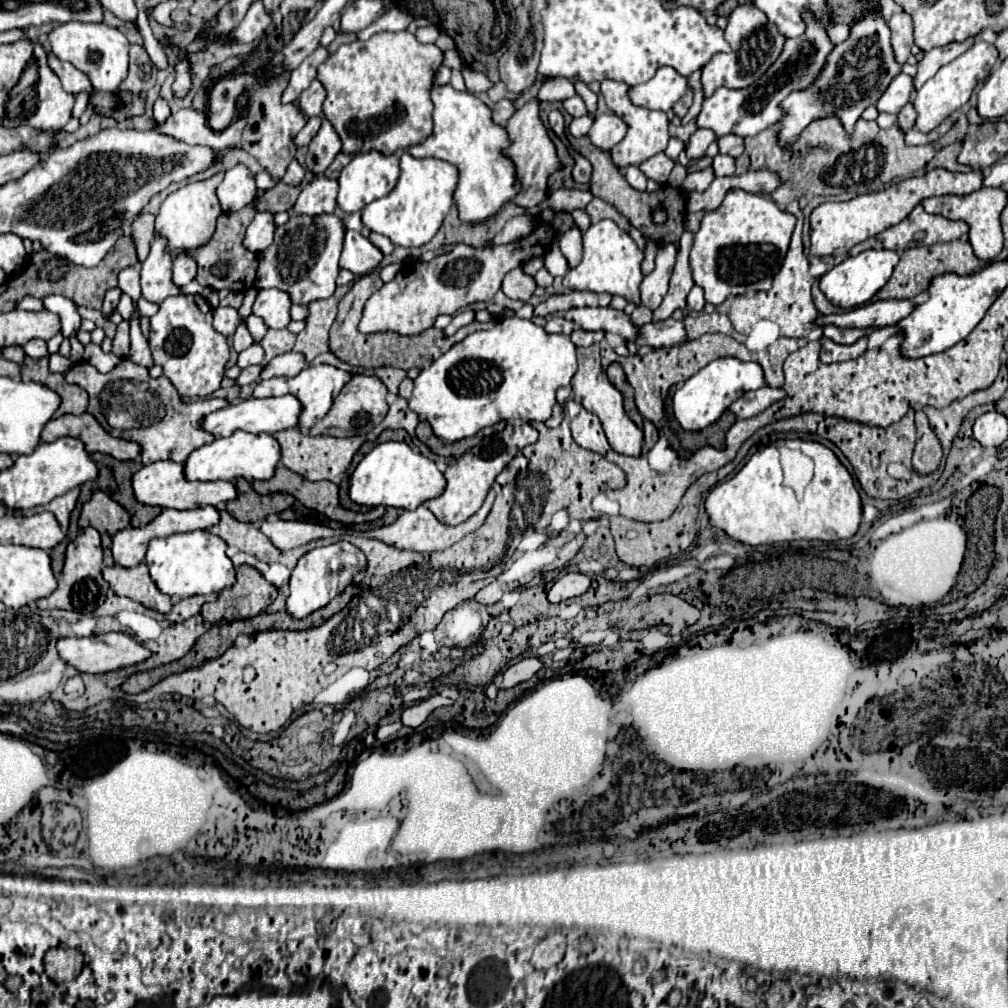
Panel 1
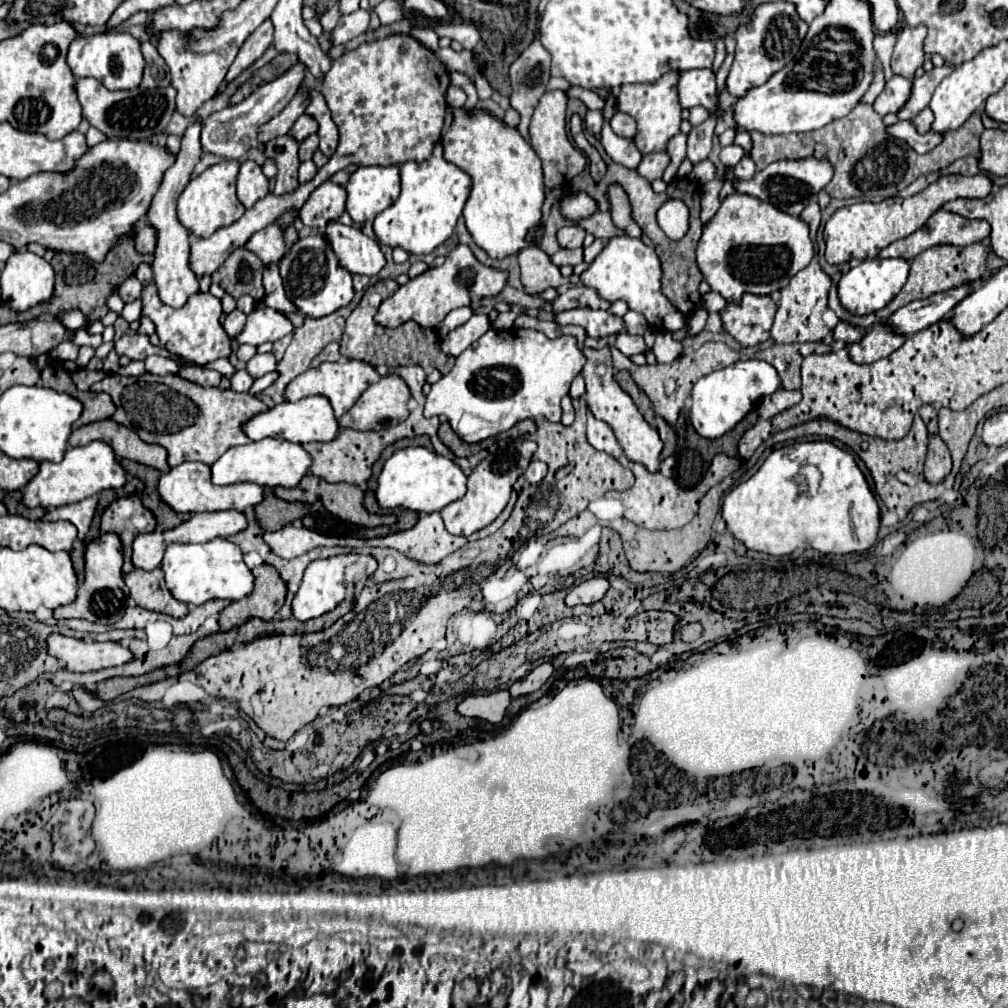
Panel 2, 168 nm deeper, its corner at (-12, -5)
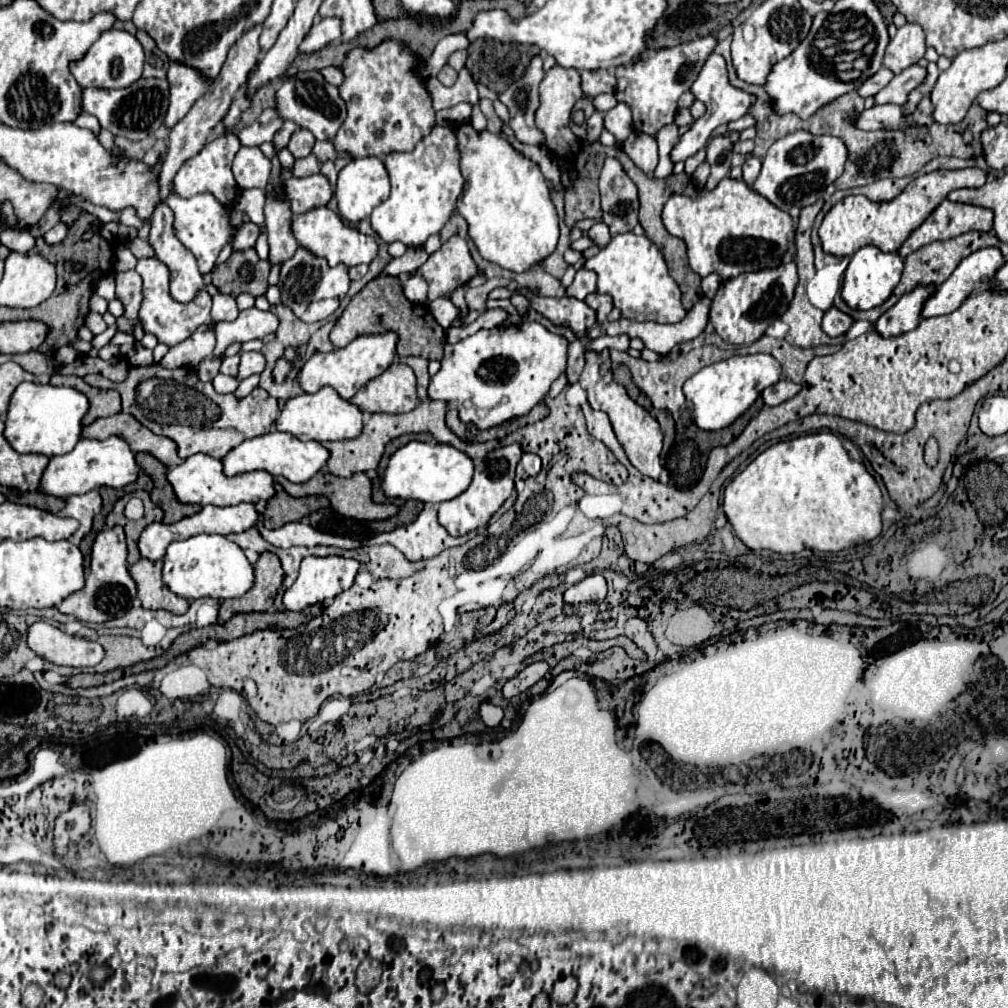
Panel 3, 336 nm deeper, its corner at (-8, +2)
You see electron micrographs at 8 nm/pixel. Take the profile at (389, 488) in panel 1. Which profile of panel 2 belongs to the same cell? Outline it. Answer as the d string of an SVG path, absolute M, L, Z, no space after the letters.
M403 448L397 450L385 464L377 478L377 492L375 498L381 508L393 510L397 506L415 510L419 514L439 512L447 504L459 500L465 494L467 476L461 472L461 468L427 448Z

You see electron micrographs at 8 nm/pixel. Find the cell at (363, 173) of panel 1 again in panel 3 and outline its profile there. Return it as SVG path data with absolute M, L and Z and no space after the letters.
M363 157L353 159L339 171L335 197L339 203L339 213L351 223L359 223L371 215L371 211L383 203L389 197L389 175L385 171L385 165L379 157Z

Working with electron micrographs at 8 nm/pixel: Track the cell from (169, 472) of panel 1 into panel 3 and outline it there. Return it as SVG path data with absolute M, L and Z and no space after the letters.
M197 453L187 457L179 467L167 471L167 479L173 485L177 499L181 503L197 503L197 505L239 505L239 503L257 503L269 501L275 495L273 477L267 471L249 471L235 477L227 477L223 473L223 463L215 457L207 457L205 453Z

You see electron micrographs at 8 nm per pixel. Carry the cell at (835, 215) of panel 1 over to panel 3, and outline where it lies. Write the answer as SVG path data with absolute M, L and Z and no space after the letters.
M971 167L971 169L957 169L957 171L933 171L921 177L915 177L901 195L885 203L873 203L863 195L851 195L841 199L831 207L825 215L819 237L823 251L835 257L849 257L857 249L865 245L875 245L885 253L895 253L899 245L933 213L933 209L953 191L963 187L981 187L985 183L985 171Z

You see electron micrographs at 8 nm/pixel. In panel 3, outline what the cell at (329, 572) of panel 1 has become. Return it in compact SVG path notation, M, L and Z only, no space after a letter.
M305 557L301 561L299 577L295 583L285 591L283 595L283 605L289 611L303 611L309 605L323 603L325 599L335 599L341 591L349 589L353 585L353 579L357 575L359 561L355 559L343 559L343 557Z

